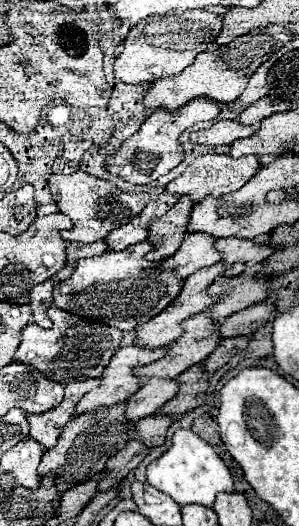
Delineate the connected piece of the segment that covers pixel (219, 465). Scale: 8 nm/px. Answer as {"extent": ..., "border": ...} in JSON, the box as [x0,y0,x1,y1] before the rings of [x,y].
{"extent":[146,429,234,507],"border":[[[176,429],[170,447],[146,467],[146,481],[162,493],[170,495],[180,505],[200,503],[212,507],[220,491],[234,491],[232,475],[226,463],[212,449],[212,445],[202,441],[192,429]]]}

